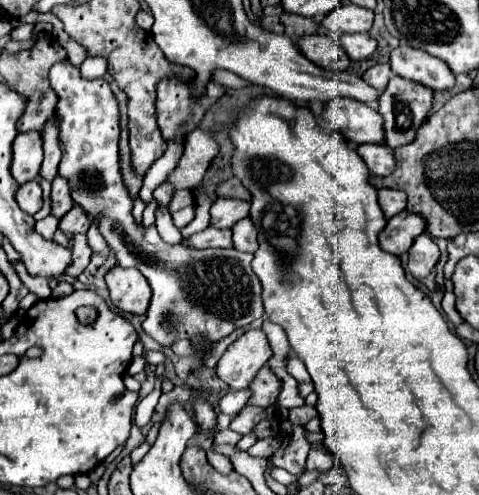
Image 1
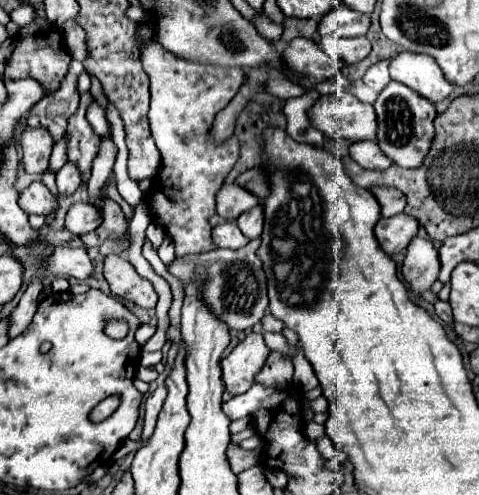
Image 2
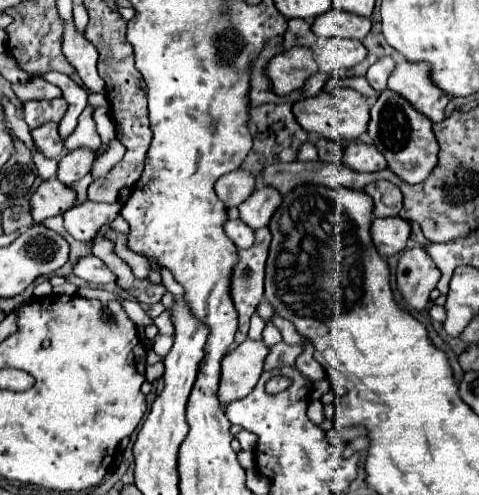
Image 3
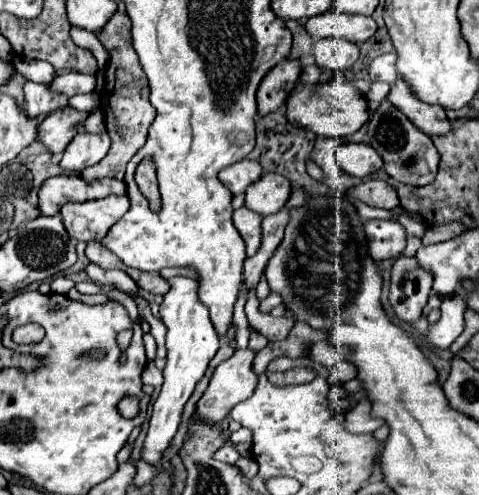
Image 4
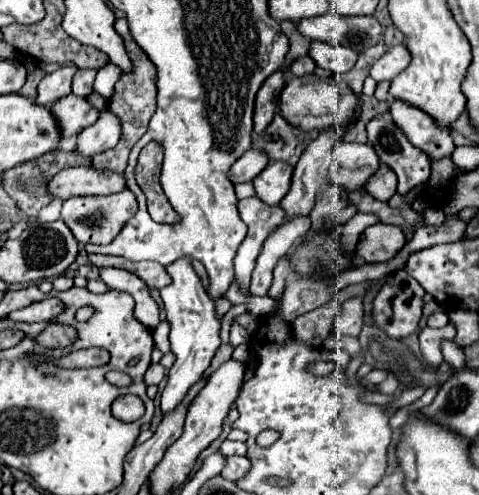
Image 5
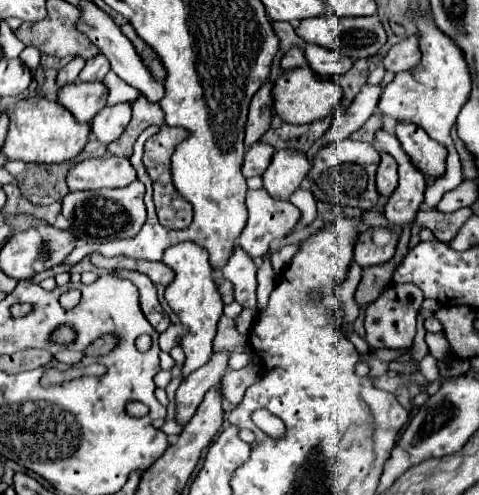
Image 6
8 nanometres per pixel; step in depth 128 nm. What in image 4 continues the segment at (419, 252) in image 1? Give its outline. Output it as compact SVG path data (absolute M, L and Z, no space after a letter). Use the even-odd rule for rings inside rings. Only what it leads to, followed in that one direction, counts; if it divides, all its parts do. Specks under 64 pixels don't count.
M402 256L394 262L390 304L400 320L414 322L420 318L430 288L432 288L432 274L424 270L414 256L412 258Z

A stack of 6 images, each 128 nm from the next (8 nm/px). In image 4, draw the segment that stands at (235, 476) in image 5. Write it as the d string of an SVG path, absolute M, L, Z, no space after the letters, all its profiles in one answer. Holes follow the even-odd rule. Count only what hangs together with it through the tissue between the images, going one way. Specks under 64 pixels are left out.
M240 456L238 462L236 462L236 466L242 470L242 474L244 474L246 478L254 478L256 472L258 472L258 464L256 464L256 460L250 458L250 456Z

